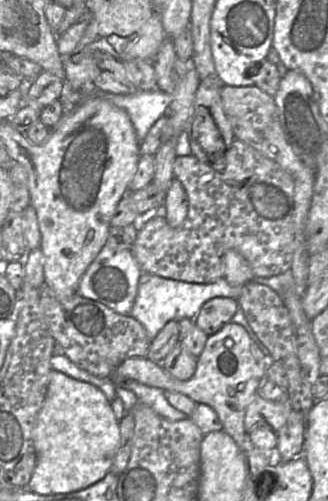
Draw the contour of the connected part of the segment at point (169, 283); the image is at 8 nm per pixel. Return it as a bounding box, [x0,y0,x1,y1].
[130,273,243,341]

